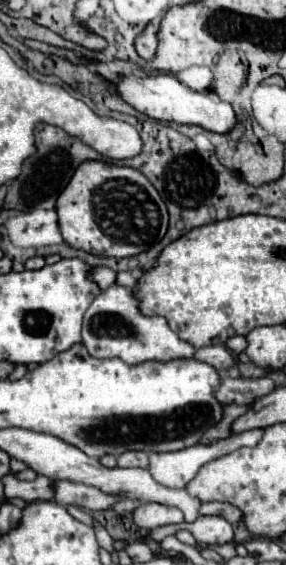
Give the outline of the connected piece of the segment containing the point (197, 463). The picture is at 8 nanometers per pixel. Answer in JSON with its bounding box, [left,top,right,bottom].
[150,430,262,488]

